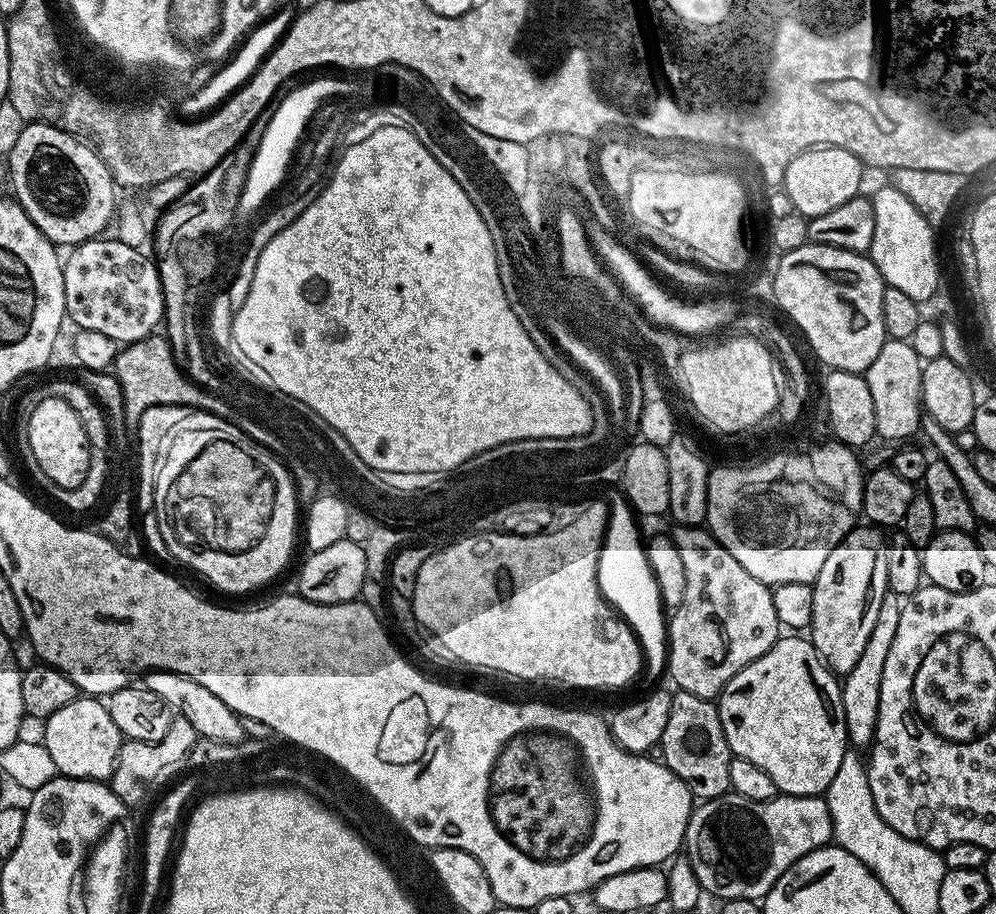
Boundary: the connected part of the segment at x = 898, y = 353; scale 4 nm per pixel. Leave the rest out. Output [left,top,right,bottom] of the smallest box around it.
[862,339,924,442]

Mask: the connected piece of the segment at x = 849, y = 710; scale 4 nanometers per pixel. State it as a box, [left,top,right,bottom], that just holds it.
[841,592,901,750]

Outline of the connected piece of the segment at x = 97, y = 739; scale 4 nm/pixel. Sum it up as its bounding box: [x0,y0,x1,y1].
[42,694,122,781]

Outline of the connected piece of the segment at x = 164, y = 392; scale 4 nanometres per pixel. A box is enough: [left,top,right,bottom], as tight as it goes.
[114,334,233,430]

